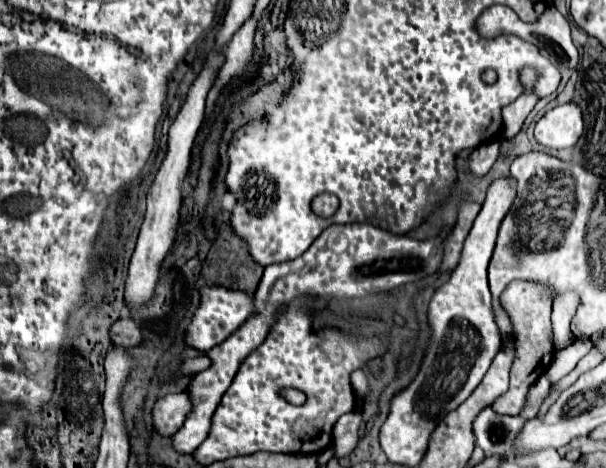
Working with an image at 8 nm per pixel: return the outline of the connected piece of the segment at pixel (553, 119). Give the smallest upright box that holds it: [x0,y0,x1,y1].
[534,102,584,154]

